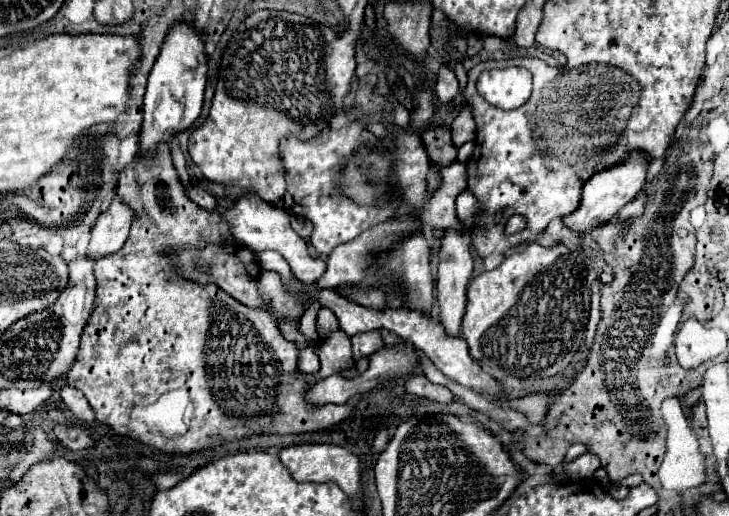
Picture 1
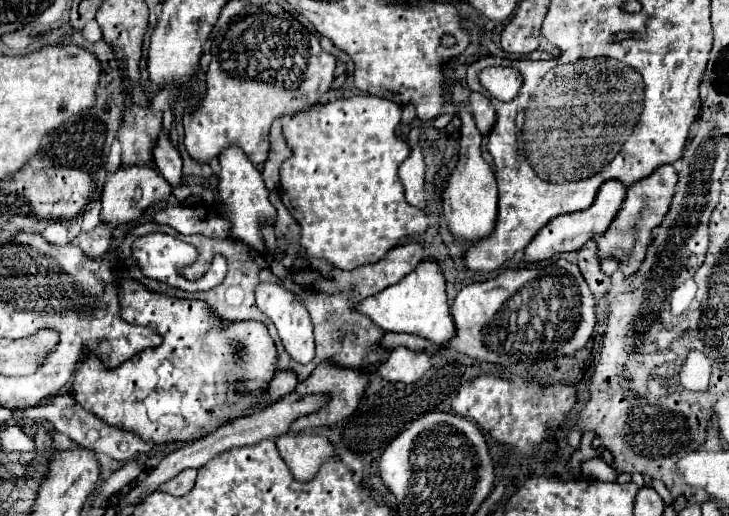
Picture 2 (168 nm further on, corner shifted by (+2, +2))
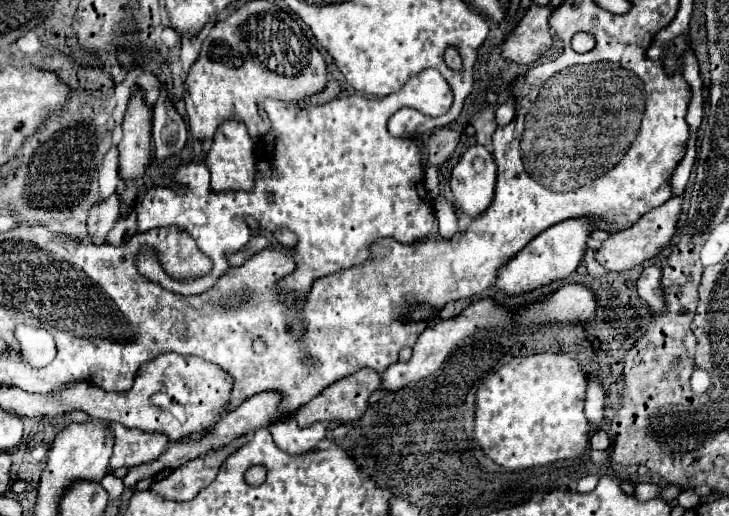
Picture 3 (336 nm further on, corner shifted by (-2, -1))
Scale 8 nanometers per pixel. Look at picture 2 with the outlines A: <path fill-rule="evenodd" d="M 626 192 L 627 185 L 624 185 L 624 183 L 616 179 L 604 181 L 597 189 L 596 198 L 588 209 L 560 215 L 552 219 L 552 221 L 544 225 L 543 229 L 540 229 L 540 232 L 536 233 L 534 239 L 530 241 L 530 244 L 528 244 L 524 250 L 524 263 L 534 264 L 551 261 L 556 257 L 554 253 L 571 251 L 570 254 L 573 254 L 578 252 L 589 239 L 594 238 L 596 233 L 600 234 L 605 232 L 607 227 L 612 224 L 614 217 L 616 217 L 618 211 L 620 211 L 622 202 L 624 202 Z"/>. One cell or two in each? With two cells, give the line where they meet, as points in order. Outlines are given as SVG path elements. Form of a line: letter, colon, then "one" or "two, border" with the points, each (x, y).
A: one

